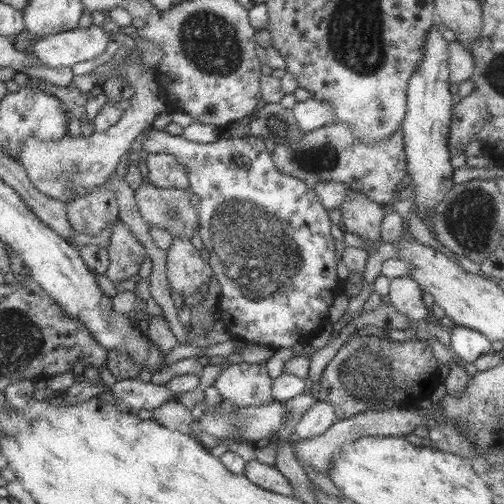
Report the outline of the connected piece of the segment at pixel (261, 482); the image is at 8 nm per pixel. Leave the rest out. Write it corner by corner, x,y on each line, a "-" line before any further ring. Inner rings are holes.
254,459
247,462
244,475
250,482
264,490
294,496
291,482
274,465
267,465

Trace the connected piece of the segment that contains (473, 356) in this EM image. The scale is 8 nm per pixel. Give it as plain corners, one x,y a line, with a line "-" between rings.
455,325
451,332
451,344
458,360
474,362
480,355
491,352
495,345
476,330

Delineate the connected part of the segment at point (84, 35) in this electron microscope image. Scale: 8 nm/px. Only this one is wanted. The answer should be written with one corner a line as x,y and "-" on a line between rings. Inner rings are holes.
97,25
86,29
76,28
42,37
33,46
33,54
44,67
71,68
75,64
101,56
112,42
111,37
111,33

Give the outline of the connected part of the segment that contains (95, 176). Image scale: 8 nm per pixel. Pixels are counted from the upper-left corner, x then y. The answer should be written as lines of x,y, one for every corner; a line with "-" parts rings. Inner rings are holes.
122,64
118,74
128,80
134,96
130,108
124,111
117,124
108,131
97,132
88,137
70,137
66,135
60,140
42,142
39,138
28,136
21,144
19,162
26,169
28,179
41,194
62,203
72,201
76,190
95,190
105,185
109,176
115,172
120,158
128,153
130,144
136,140
142,131
153,125
156,116
167,113
166,102
162,98
162,90
158,88
154,68
138,65

